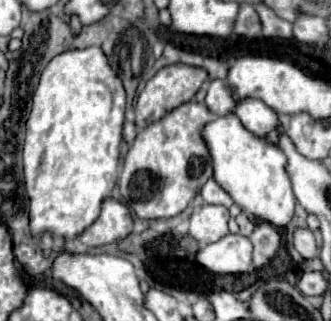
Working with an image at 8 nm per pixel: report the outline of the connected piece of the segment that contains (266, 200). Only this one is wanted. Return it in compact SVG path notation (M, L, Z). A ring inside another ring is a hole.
M234 112L216 116L208 122L202 128L202 138L212 156L214 180L234 198L238 206L242 206L244 212L280 228L292 220L296 198L284 170L286 156L276 144L246 130Z

